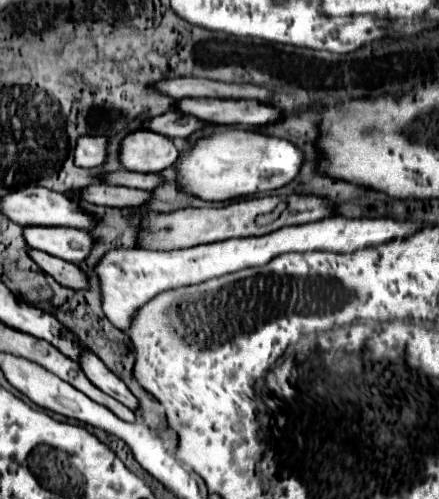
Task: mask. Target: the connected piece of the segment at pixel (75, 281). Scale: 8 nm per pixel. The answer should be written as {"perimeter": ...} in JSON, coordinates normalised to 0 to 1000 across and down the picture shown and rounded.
{"perimeter":[[[73,499],[68,511],[87,527],[87,535],[96,535],[96,543],[118,551],[137,571],[159,575],[169,583],[205,575],[196,547],[178,531],[155,527],[146,519],[132,519],[132,515],[118,515],[118,511],[100,507],[100,503],[82,503],[82,499]]]}

